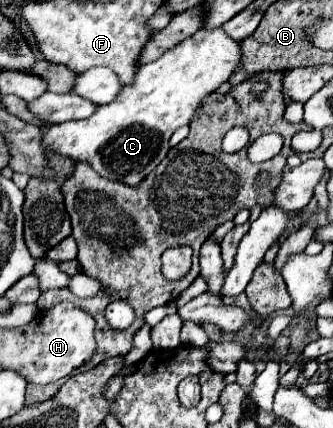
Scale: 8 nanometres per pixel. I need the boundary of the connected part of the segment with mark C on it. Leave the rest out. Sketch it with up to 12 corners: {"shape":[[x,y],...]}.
{"shape":[[200,29],[42,145],[138,185],[238,67]]}

